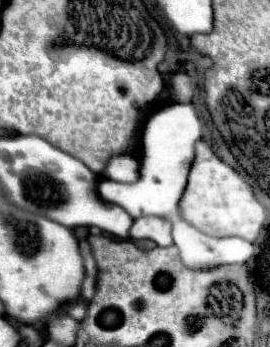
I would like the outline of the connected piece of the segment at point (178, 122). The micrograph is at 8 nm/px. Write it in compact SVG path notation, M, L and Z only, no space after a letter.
M169 104L169 106L163 106L161 110L157 110L155 114L149 116L149 120L145 124L145 130L143 130L143 158L141 158L141 170L139 170L141 176L139 176L139 180L133 182L133 184L117 184L117 182L111 182L111 180L101 180L99 182L101 198L107 200L107 202L113 202L113 204L119 204L121 208L127 210L127 214L131 218L163 216L163 218L171 220L175 244L177 244L177 240L183 240L183 252L185 252L185 236L201 236L201 232L181 218L177 204L179 204L179 200L181 200L181 196L185 192L185 186L187 186L187 176L189 176L193 158L195 158L195 144L201 138L203 138L203 120L199 118L199 114L197 114L193 104Z

